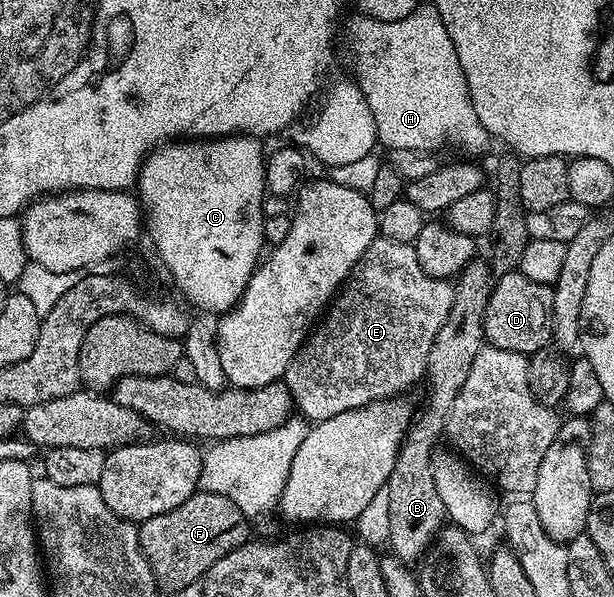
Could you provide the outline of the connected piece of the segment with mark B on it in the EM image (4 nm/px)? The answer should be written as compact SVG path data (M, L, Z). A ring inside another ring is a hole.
M475 257L457 276L452 313L448 313L448 321L444 321L440 333L436 333L436 341L432 341L432 349L428 353L424 383L430 386L430 392L426 395L426 408L415 419L413 416L407 426L396 465L392 465L392 473L384 488L389 550L407 565L417 564L421 560L447 522L444 501L440 501L440 493L436 493L436 480L432 477L432 457L439 446L438 438L441 440L445 436L446 418L448 413L452 413L456 393L460 393L464 380L472 370L476 353L480 353L486 343L484 321L491 286L490 264L482 257Z

